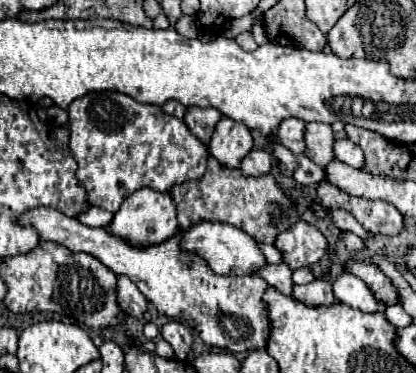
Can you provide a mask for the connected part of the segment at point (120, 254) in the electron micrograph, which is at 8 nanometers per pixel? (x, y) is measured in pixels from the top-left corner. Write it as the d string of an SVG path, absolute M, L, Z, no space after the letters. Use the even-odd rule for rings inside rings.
M37 207L17 217L21 225L31 225L41 241L65 245L71 251L83 251L97 257L117 275L127 275L139 291L167 317L187 323L197 331L207 347L219 347L231 353L247 353L263 349L269 337L269 317L261 301L267 283L255 275L215 275L201 257L181 251L181 237L175 235L161 245L147 249L133 249L125 241L105 233L103 229L89 229L75 217L67 217L53 207Z

